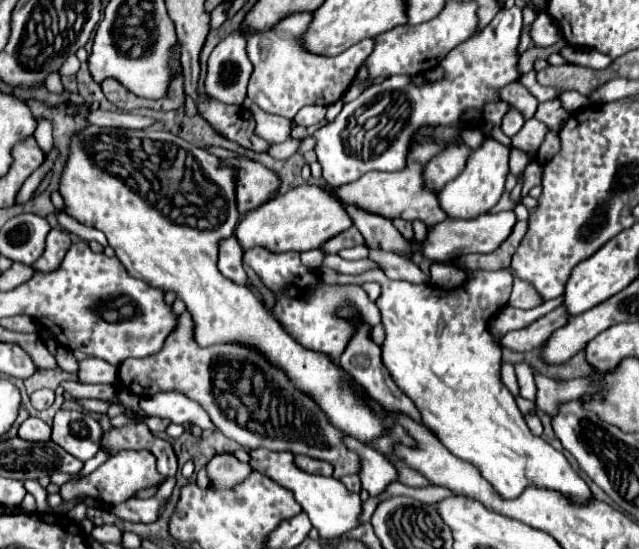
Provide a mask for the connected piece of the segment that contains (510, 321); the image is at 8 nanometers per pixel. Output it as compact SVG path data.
M563 295L561 297L545 301L543 305L537 305L535 309L515 309L511 305L503 307L499 313L495 313L495 317L489 323L489 333L497 335L499 339L509 333L511 329L521 329L525 325L529 325L531 321L543 317L545 313L549 313L551 309L555 309L563 304Z

